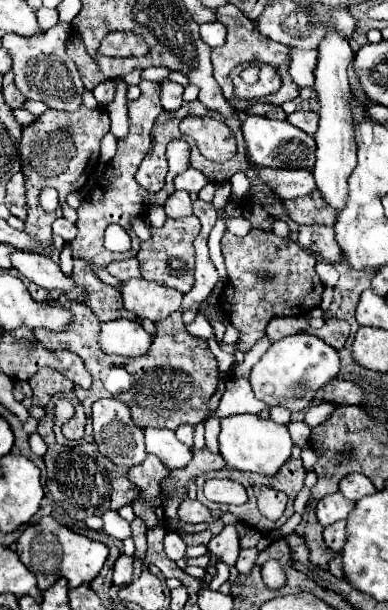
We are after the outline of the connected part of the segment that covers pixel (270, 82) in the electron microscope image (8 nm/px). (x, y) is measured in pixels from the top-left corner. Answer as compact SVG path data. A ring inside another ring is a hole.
M243 65L233 71L233 83L235 83L237 97L243 97L243 99L261 99L261 97L265 97L265 95L269 95L269 93L275 93L275 91L281 87L281 77L279 77L279 73L275 71L275 67L271 67L271 65L261 67L259 79L257 79L255 85L247 85L247 83L239 77L239 71L241 71L241 69L243 69Z

